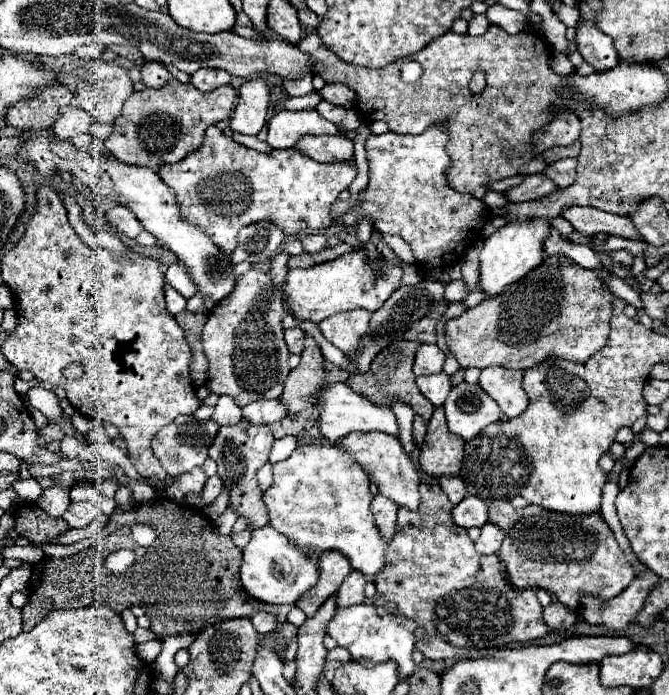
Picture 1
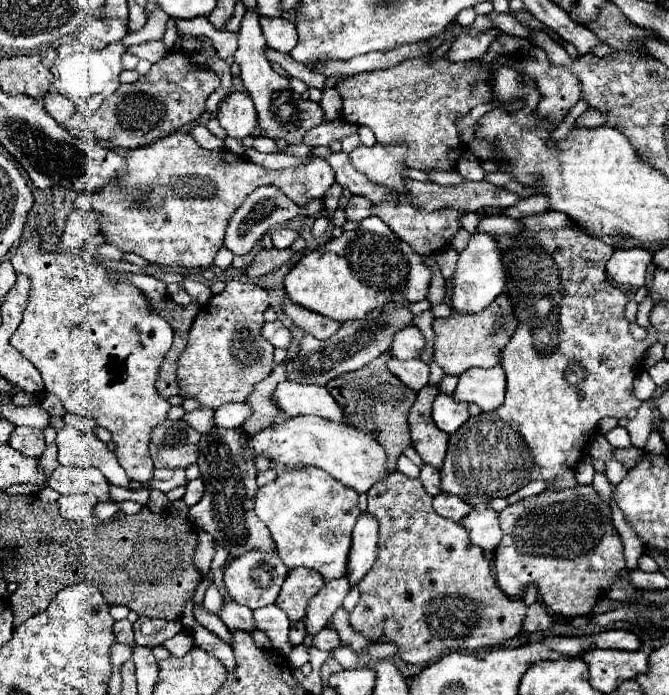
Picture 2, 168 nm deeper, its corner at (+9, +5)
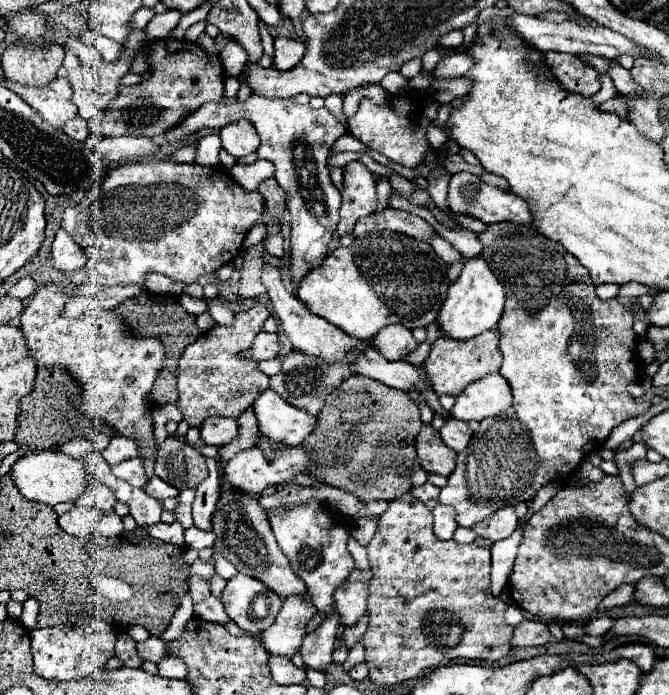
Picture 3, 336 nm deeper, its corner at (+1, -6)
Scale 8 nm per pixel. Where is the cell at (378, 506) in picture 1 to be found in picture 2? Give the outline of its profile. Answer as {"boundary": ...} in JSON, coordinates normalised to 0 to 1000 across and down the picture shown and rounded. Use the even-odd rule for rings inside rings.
{"boundary":[[[538,737],[526,768],[526,806],[520,806],[520,832],[535,840],[550,817],[556,817],[565,794],[565,745],[553,737]]]}

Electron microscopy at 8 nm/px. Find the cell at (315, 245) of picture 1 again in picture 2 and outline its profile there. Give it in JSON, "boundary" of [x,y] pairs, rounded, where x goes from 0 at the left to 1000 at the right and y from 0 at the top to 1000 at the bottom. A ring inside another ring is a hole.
{"boundary":[[[413,331],[407,337],[407,345],[410,345],[413,357],[433,357],[442,342],[445,342],[442,331]]]}

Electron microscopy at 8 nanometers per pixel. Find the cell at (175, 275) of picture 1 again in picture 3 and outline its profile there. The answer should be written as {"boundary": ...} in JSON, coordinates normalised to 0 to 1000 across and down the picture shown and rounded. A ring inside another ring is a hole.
{"boundary":[[[317,436],[311,442],[311,450],[317,453],[317,459],[326,465],[326,468],[347,468],[350,465],[350,447],[332,436]]]}

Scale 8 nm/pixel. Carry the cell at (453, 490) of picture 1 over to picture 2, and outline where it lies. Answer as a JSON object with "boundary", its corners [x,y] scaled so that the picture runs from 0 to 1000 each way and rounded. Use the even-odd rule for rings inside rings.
{"boundary":[[[631,671],[631,679],[628,679],[628,691],[634,696],[634,705],[643,711],[643,714],[652,714],[658,711],[658,679],[646,671]]]}

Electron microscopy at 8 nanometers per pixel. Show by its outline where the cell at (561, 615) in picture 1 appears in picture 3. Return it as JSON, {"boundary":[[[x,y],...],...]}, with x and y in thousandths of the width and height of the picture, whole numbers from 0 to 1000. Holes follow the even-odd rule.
{"boundary":[[[783,891],[774,902],[768,902],[765,914],[765,931],[798,931],[798,928],[816,928],[822,922],[822,908],[816,896],[801,891]]]}

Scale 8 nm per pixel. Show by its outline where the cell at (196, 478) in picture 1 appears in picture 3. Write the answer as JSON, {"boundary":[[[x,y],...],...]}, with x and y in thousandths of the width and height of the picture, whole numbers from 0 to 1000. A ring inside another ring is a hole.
{"boundary":[[[233,683],[224,686],[224,692],[218,695],[215,706],[218,706],[224,715],[236,718],[236,721],[242,721],[242,718],[248,718],[248,715],[263,715],[263,712],[266,712],[266,704],[263,704],[263,701],[245,695],[245,692],[242,692],[239,686],[233,686]]]}

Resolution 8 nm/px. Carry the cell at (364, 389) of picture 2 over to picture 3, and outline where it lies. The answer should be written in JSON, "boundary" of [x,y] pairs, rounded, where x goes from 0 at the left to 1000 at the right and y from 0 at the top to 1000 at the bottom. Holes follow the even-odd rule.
{"boundary":[[[526,540],[490,568],[469,620],[451,637],[469,663],[460,683],[532,712],[541,724],[595,718],[616,704],[613,683],[622,678],[619,632],[628,614],[625,583],[604,563]]]}

